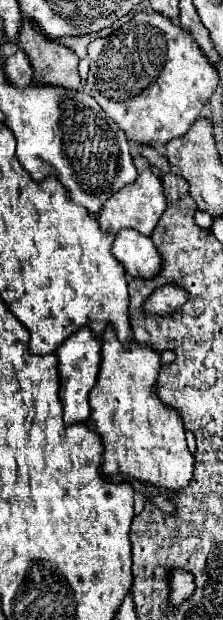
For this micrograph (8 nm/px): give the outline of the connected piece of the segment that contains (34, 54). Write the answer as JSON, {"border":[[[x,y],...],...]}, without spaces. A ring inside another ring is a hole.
{"border":[[[28,19],[22,21],[18,45],[30,59],[34,69],[34,85],[52,85],[74,91],[82,89],[82,81],[78,77],[78,57],[74,51],[44,39],[44,35],[40,35]]]}

